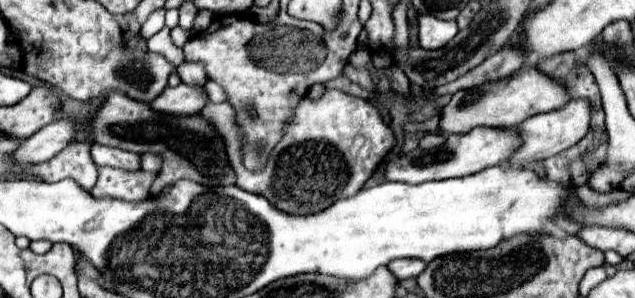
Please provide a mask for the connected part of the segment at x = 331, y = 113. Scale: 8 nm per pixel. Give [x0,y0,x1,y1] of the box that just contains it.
[199,88,395,214]

